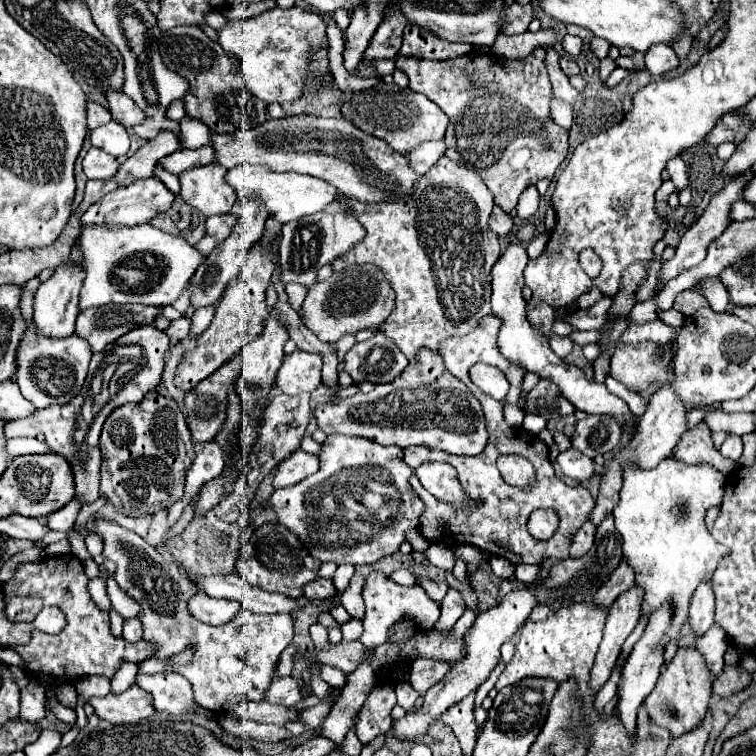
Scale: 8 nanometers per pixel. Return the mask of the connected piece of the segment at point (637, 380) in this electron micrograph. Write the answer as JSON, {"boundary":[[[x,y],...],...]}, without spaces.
{"boundary":[[[660,319],[646,321],[642,325],[630,325],[622,339],[618,339],[618,345],[614,349],[614,355],[610,359],[610,377],[624,383],[630,391],[644,391],[652,383],[668,385],[670,383],[670,371],[672,371],[672,353],[670,343],[674,341],[676,331],[674,327],[664,325]]]}

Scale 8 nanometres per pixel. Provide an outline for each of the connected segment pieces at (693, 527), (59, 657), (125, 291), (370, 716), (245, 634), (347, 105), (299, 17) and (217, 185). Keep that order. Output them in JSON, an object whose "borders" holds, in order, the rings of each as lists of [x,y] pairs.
{"borders":[[[[670,457],[648,471],[636,465],[624,469],[620,501],[612,515],[616,519],[616,529],[624,539],[624,557],[628,559],[628,565],[634,567],[638,585],[644,587],[642,613],[652,615],[664,601],[674,603],[674,619],[662,639],[664,645],[678,635],[688,617],[694,589],[704,579],[712,577],[728,551],[710,535],[704,523],[706,509],[722,501],[724,483],[726,477],[710,465],[686,465]]],[[[74,555],[42,557],[34,563],[20,563],[16,575],[2,585],[6,601],[6,617],[10,621],[34,621],[36,615],[48,607],[56,605],[66,613],[66,627],[58,635],[48,635],[38,629],[32,631],[32,641],[16,651],[26,661],[26,667],[36,673],[42,685],[68,683],[86,675],[102,675],[112,679],[122,663],[142,663],[154,657],[154,647],[140,639],[138,643],[128,643],[124,639],[114,639],[110,631],[110,615],[98,609],[88,593],[88,577],[84,565]]],[[[152,225],[116,229],[88,227],[82,231],[80,245],[86,261],[86,279],[80,291],[80,311],[108,303],[142,303],[154,307],[170,305],[182,295],[196,267],[204,259],[196,247],[186,243],[186,239],[174,237]]],[[[376,685],[372,693],[368,695],[366,703],[362,705],[358,723],[356,723],[356,735],[360,741],[370,741],[382,733],[388,733],[392,727],[390,711],[396,705],[394,687],[390,685]]],[[[96,519],[94,521],[94,533],[102,539],[104,549],[102,555],[112,561],[116,565],[114,571],[114,579],[120,585],[122,591],[128,591],[132,587],[132,597],[140,607],[140,615],[138,619],[144,625],[144,639],[154,641],[158,645],[158,659],[166,659],[170,655],[180,653],[186,647],[194,647],[194,659],[190,665],[182,667],[182,665],[172,665],[168,671],[180,673],[184,675],[194,689],[194,699],[198,703],[202,703],[204,709],[208,711],[228,711],[232,709],[236,703],[240,701],[262,701],[264,699],[264,691],[268,689],[270,681],[274,679],[274,667],[276,661],[280,657],[280,653],[290,645],[292,637],[294,637],[294,623],[292,623],[292,615],[254,615],[252,611],[246,611],[246,607],[240,611],[231,621],[221,626],[212,626],[194,619],[188,611],[188,599],[192,595],[198,593],[198,587],[180,573],[180,569],[176,567],[174,561],[164,559],[162,553],[148,545],[140,535],[120,527],[118,523],[110,523],[108,519]]],[[[384,81],[370,89],[348,93],[342,101],[342,117],[358,129],[366,131],[368,135],[384,139],[398,153],[412,151],[416,145],[424,141],[444,139],[444,131],[448,125],[446,113],[436,103],[432,103],[420,93],[400,89],[398,85],[388,85]]],[[[296,5],[290,7],[290,9],[274,7],[270,11],[260,13],[258,17],[226,23],[226,27],[222,27],[218,31],[218,43],[222,45],[222,49],[226,49],[228,55],[234,55],[238,59],[238,73],[242,75],[248,91],[254,97],[262,99],[264,103],[296,101],[304,95],[304,79],[308,75],[308,65],[312,63],[312,51],[318,51],[322,45],[328,43],[326,21],[324,21],[322,13],[302,11]]],[[[218,163],[182,171],[178,175],[180,197],[206,217],[230,213],[236,203],[236,195],[234,189],[224,181],[224,173],[226,169]]]]}

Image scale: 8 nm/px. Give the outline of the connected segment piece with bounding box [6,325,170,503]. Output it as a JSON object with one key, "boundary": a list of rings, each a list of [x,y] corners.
{"boundary":[[[154,325],[128,331],[126,335],[118,337],[114,343],[106,345],[100,353],[92,355],[84,387],[68,405],[60,407],[62,417],[58,417],[58,405],[38,409],[30,417],[8,421],[6,435],[30,437],[32,433],[44,433],[52,453],[62,455],[72,467],[72,475],[76,483],[76,499],[80,499],[80,503],[96,501],[100,497],[102,453],[98,449],[98,439],[100,439],[102,425],[106,417],[114,411],[114,407],[124,403],[136,403],[146,393],[154,391],[154,387],[162,379],[168,351],[170,351],[170,339],[162,335],[162,331],[156,329]]]}

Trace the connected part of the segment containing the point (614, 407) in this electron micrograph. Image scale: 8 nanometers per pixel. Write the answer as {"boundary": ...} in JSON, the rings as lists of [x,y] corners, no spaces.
{"boundary":[[[514,243],[506,249],[506,253],[498,259],[498,263],[492,267],[492,313],[502,321],[500,325],[500,333],[498,333],[498,347],[500,353],[520,365],[524,371],[528,373],[536,373],[540,379],[546,379],[550,383],[554,383],[558,387],[558,391],[570,401],[574,403],[576,409],[584,411],[584,413],[606,413],[616,417],[622,423],[624,431],[634,431],[638,419],[630,413],[628,405],[612,395],[606,385],[598,385],[594,381],[586,381],[584,373],[574,367],[564,363],[564,359],[560,359],[558,355],[552,353],[548,339],[540,333],[534,331],[532,323],[526,319],[526,301],[522,299],[522,287],[524,287],[524,267],[528,263],[528,255],[526,249],[520,243]]]}

